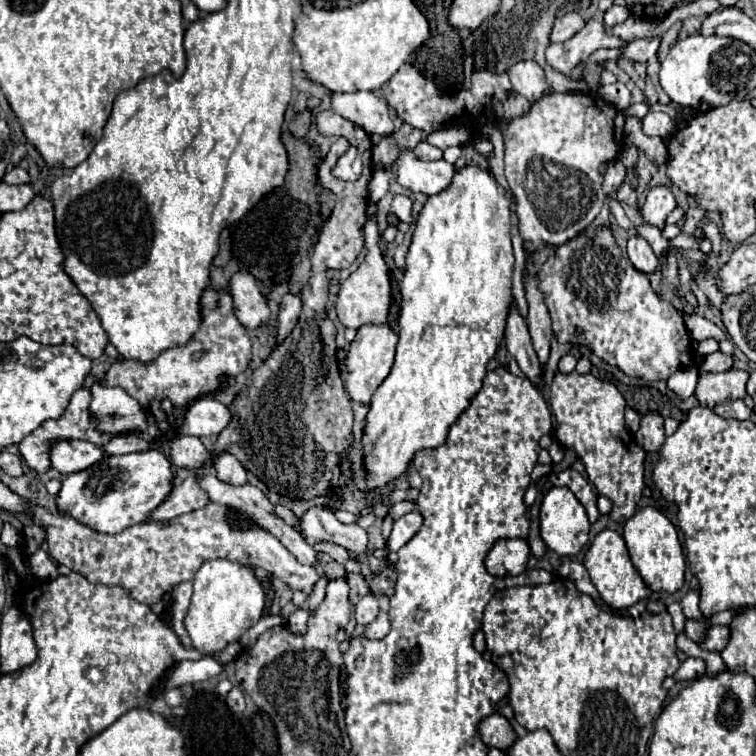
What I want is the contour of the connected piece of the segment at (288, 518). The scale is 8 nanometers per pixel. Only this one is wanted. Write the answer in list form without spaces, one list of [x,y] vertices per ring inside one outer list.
[[[279,502],[274,503],[273,505],[273,508],[275,508],[275,514],[279,514],[279,518],[283,518],[289,526],[299,528],[299,526],[297,526],[297,518],[295,518],[295,514],[293,514],[287,506],[283,506],[283,504],[279,504]]]

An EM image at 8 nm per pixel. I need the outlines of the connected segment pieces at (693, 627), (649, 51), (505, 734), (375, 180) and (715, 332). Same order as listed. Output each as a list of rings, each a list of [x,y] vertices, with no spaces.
[[[687,620],[687,624],[685,624],[685,636],[697,644],[701,644],[705,630],[707,630],[707,624],[703,624],[699,620]]]
[[[639,38],[629,42],[629,46],[625,48],[623,56],[631,58],[633,62],[648,62],[651,58],[657,55],[660,46],[661,38]]]
[[[497,712],[487,716],[485,720],[481,720],[479,734],[487,746],[493,746],[499,750],[509,750],[517,740],[517,734],[511,728],[509,720]]]
[[[377,168],[371,176],[369,182],[369,198],[371,202],[379,202],[387,192],[389,192],[389,180],[393,178],[393,170],[391,168]]]
[[[683,314],[683,322],[685,322],[685,328],[689,330],[689,334],[695,338],[695,340],[705,340],[705,338],[715,338],[717,342],[725,340],[725,332],[721,328],[717,328],[711,320],[699,316],[699,314]]]

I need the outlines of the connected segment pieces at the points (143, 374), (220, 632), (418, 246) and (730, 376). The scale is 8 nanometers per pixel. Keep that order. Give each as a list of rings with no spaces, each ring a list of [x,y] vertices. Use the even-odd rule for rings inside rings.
[[[209,284],[201,296],[201,326],[185,346],[163,350],[159,358],[147,364],[129,358],[117,360],[111,364],[101,384],[123,388],[143,408],[147,408],[151,400],[165,400],[165,398],[171,400],[173,406],[183,408],[193,400],[197,400],[199,396],[215,392],[223,376],[237,376],[245,372],[251,362],[251,340],[231,308],[233,308],[231,294],[227,290],[219,290]],[[207,308],[217,310],[207,314]]]
[[[225,558],[205,562],[193,578],[193,596],[189,610],[185,614],[185,630],[191,638],[191,644],[201,654],[217,654],[225,650],[227,644],[237,642],[241,634],[259,622],[265,608],[265,590],[260,580],[255,578],[253,570],[231,562]]]
[[[465,168],[465,170],[457,170],[453,176],[453,182],[439,194],[429,196],[429,200],[425,202],[417,224],[415,224],[415,232],[413,232],[413,240],[407,252],[407,268],[405,268],[405,276],[401,280],[401,316],[399,316],[399,342],[397,342],[397,354],[395,354],[395,364],[389,372],[389,376],[375,388],[375,394],[371,396],[369,402],[369,412],[365,416],[365,428],[363,428],[363,452],[365,452],[365,460],[363,460],[363,470],[365,470],[365,482],[367,482],[367,490],[383,490],[387,488],[389,482],[393,482],[397,476],[405,474],[409,464],[413,462],[413,456],[419,450],[427,450],[427,448],[437,448],[445,442],[449,428],[457,422],[457,418],[467,410],[467,406],[471,404],[471,398],[481,390],[483,378],[487,374],[487,362],[495,356],[501,340],[503,340],[503,330],[507,324],[507,314],[509,314],[509,304],[511,304],[511,274],[513,274],[513,264],[515,264],[515,256],[513,256],[513,248],[511,248],[511,210],[509,210],[511,202],[505,196],[505,190],[497,184],[497,180],[493,178],[493,174],[489,170],[481,170],[481,168]]]
[[[725,370],[725,372],[717,372],[717,374],[701,374],[699,382],[697,382],[697,390],[695,396],[699,400],[701,406],[713,408],[715,404],[723,404],[723,402],[731,402],[737,398],[745,398],[745,384],[749,380],[749,372],[747,370]]]

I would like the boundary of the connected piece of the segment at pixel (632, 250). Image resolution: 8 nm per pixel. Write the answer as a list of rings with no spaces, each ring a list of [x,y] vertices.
[[[633,234],[629,238],[629,244],[627,244],[627,254],[633,262],[633,266],[641,272],[653,272],[657,268],[657,258],[649,246],[649,242],[637,234]]]

